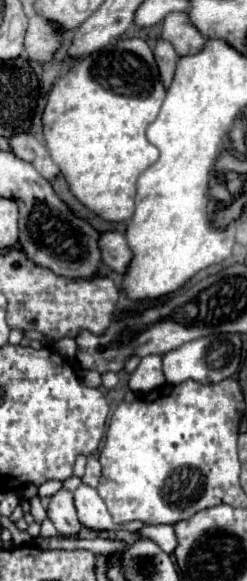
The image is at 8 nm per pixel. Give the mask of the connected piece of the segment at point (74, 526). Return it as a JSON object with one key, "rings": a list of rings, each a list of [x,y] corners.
{"rings":[[[60,488],[52,498],[46,508],[48,518],[54,522],[56,530],[60,536],[74,536],[82,530],[82,524],[78,522],[72,492],[66,488]]]}

